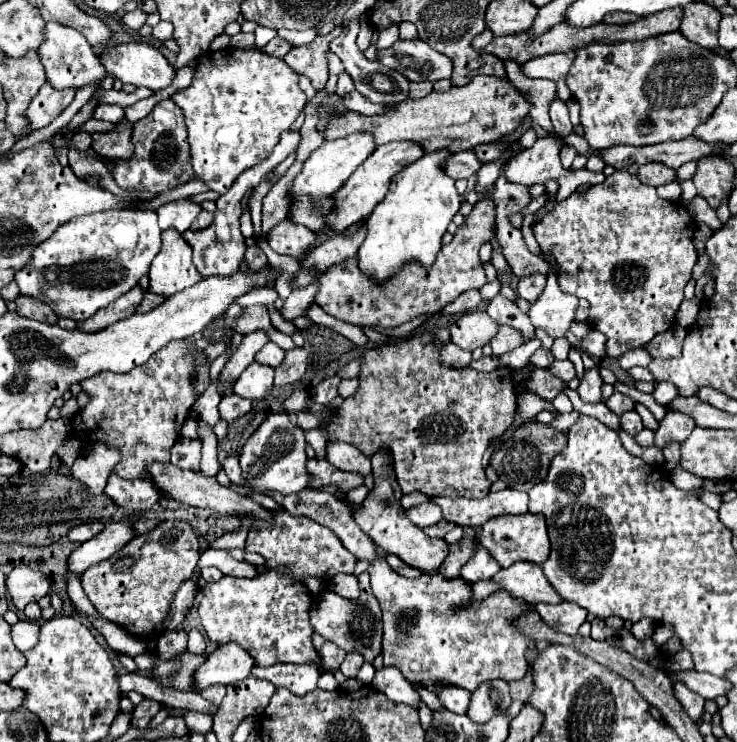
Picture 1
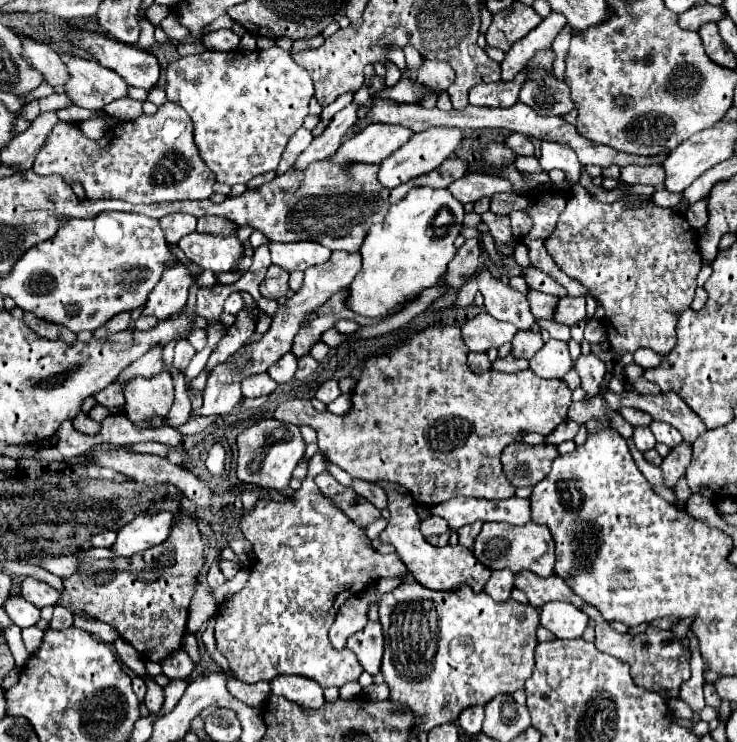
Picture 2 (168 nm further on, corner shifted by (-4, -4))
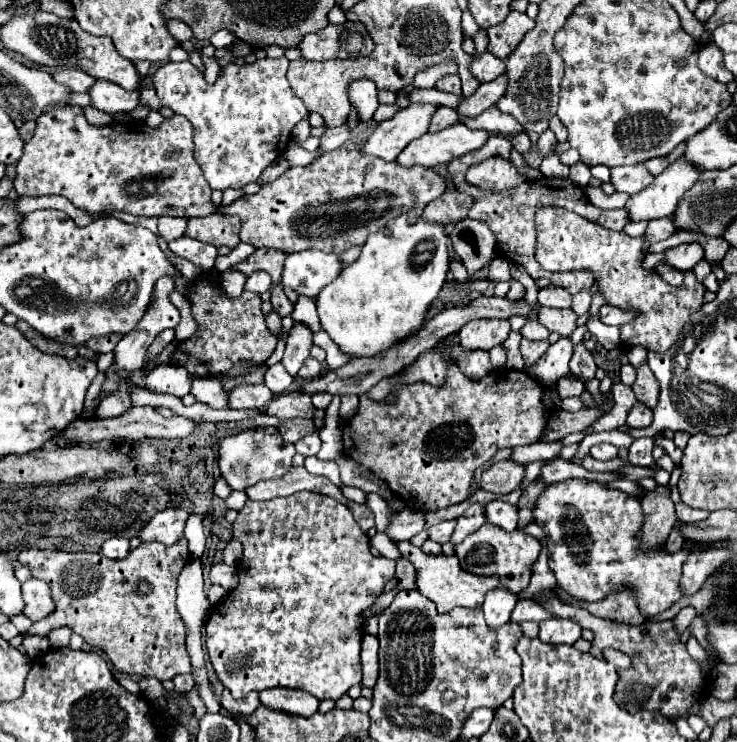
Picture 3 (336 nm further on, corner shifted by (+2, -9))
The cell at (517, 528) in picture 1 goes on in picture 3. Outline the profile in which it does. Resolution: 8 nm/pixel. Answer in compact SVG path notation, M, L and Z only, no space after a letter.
M483 524L475 534L467 536L461 544L455 546L455 554L461 560L461 568L465 568L471 574L497 576L501 580L501 586L511 590L513 594L519 594L521 590L527 588L531 578L531 566L535 564L541 550L543 550L541 540L525 534L523 530L505 532L493 524Z

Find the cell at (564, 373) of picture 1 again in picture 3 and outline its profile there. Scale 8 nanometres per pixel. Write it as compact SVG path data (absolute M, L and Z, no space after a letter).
M565 378L565 380L559 380L555 384L555 390L561 398L567 398L567 396L581 396L581 392L585 390L585 384L577 378Z

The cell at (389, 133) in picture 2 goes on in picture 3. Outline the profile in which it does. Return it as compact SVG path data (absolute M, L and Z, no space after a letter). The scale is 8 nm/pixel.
M409 104L391 120L379 122L361 152L365 156L377 156L381 160L393 162L411 140L427 132L433 108L433 104Z

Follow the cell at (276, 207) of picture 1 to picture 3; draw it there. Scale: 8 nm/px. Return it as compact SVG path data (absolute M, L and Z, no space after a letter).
M257 270L253 272L251 276L247 276L247 282L245 282L245 290L249 292L255 292L255 294L263 294L271 288L271 276L263 270Z

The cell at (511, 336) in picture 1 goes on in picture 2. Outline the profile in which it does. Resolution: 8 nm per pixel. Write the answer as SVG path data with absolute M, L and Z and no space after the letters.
M519 331L511 343L513 343L513 357L523 357L523 359L531 359L531 355L535 355L535 351L543 347L541 333L533 331Z

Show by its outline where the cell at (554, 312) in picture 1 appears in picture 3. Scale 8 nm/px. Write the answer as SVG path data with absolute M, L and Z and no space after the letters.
M579 292L577 296L573 296L573 304L571 304L571 310L577 314L577 316L583 316L591 306L591 294L589 292Z

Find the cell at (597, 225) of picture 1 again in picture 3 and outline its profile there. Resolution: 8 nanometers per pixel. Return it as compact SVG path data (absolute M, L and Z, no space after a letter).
M541 208L535 216L535 226L537 226L537 262L549 270L549 272L577 272L577 270L589 270L595 276L595 288L599 294L605 296L605 302L609 306L621 308L621 310L637 310L639 314L627 324L627 328L621 330L621 346L623 348L633 348L633 346L643 346L647 352L667 352L675 342L681 332L681 328L689 322L689 316L697 312L703 304L703 294L705 288L703 284L697 282L693 270L683 272L683 286L671 286L665 280L661 280L661 274L651 268L643 268L643 244L645 236L631 238L625 232L613 232L597 222L591 222L575 212L569 212L565 208Z

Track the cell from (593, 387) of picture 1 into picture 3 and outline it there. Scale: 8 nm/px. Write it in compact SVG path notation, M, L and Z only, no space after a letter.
M579 344L575 350L573 350L573 358L571 358L571 374L583 382L589 382L595 378L595 372L597 372L597 364L591 356L591 352Z

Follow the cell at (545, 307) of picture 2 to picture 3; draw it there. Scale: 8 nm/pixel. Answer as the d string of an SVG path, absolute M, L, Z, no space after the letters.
M547 306L539 310L539 324L543 324L547 330L557 332L561 336L569 336L575 330L575 320L577 314L573 310L547 308Z

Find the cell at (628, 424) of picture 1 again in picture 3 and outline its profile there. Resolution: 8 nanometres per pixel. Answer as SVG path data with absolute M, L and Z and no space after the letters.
M637 438L629 446L629 462L633 466L651 466L655 462L651 450L653 450L653 438Z

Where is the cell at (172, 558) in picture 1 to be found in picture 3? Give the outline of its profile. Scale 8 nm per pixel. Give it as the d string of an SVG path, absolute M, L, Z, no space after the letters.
M181 538L173 546L165 546L159 542L139 544L131 550L123 560L105 560L97 552L51 552L29 548L19 554L19 562L31 570L35 578L41 578L51 588L51 598L55 602L55 612L45 620L35 622L21 634L25 636L48 635L53 628L69 626L73 632L81 634L87 644L101 648L109 660L115 664L119 672L125 672L135 678L155 676L161 682L171 680L175 674L191 672L189 654L185 648L185 624L181 624L181 616L175 610L175 584L181 568L189 560L187 538Z

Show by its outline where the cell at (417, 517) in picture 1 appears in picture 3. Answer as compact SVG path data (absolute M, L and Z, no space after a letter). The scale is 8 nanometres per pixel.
M447 520L447 522L439 522L439 524L435 524L435 526L429 526L429 528L427 528L429 540L439 542L439 544L445 544L445 542L449 542L453 528L455 528L455 520Z

